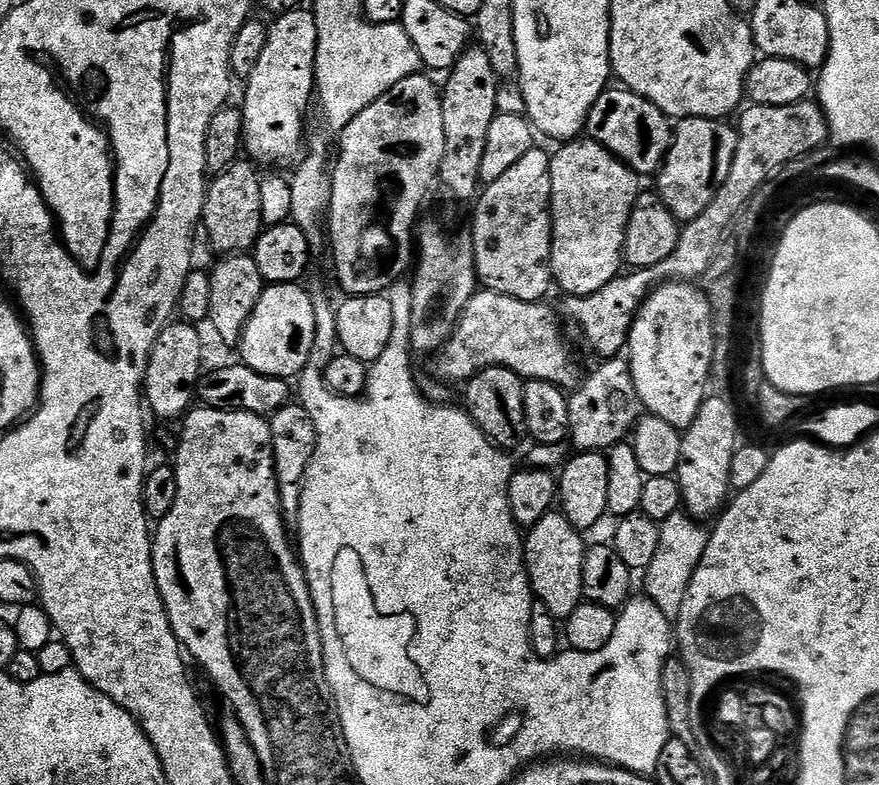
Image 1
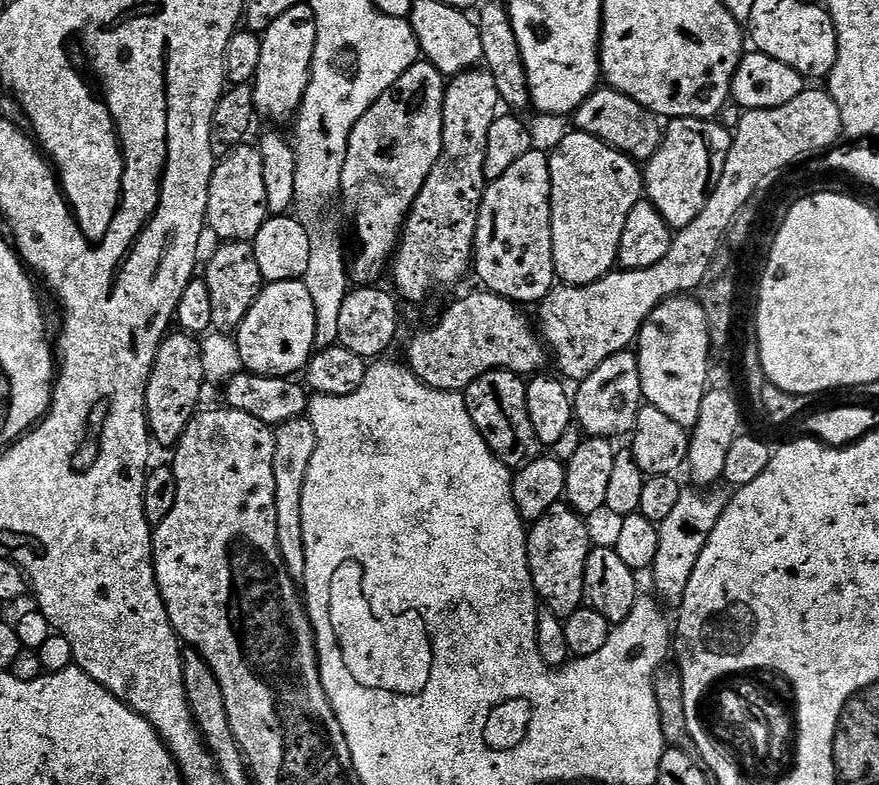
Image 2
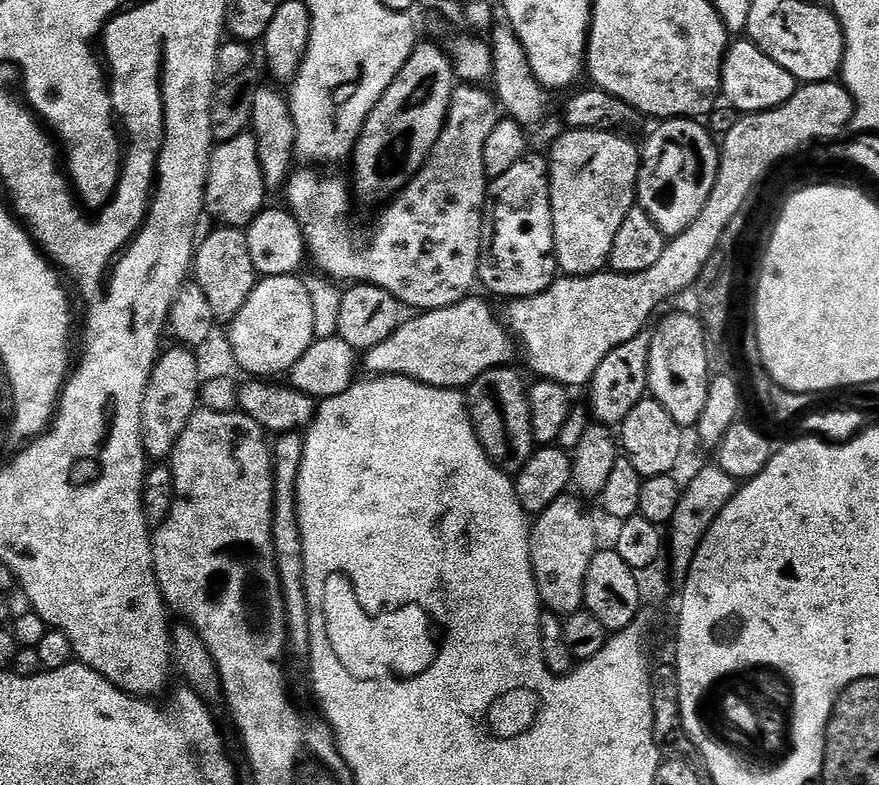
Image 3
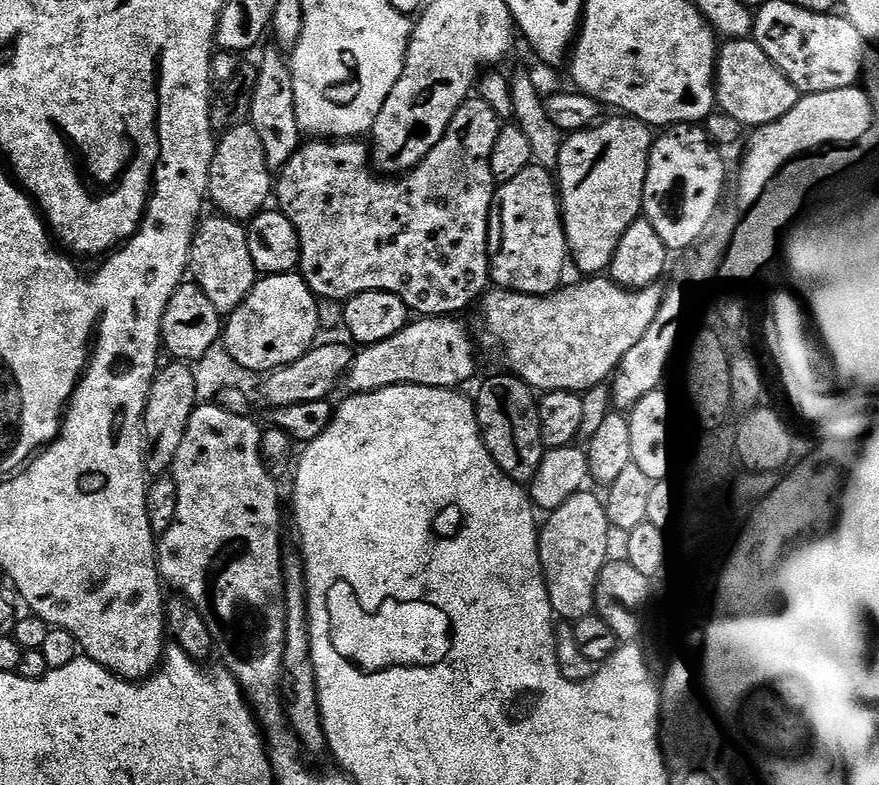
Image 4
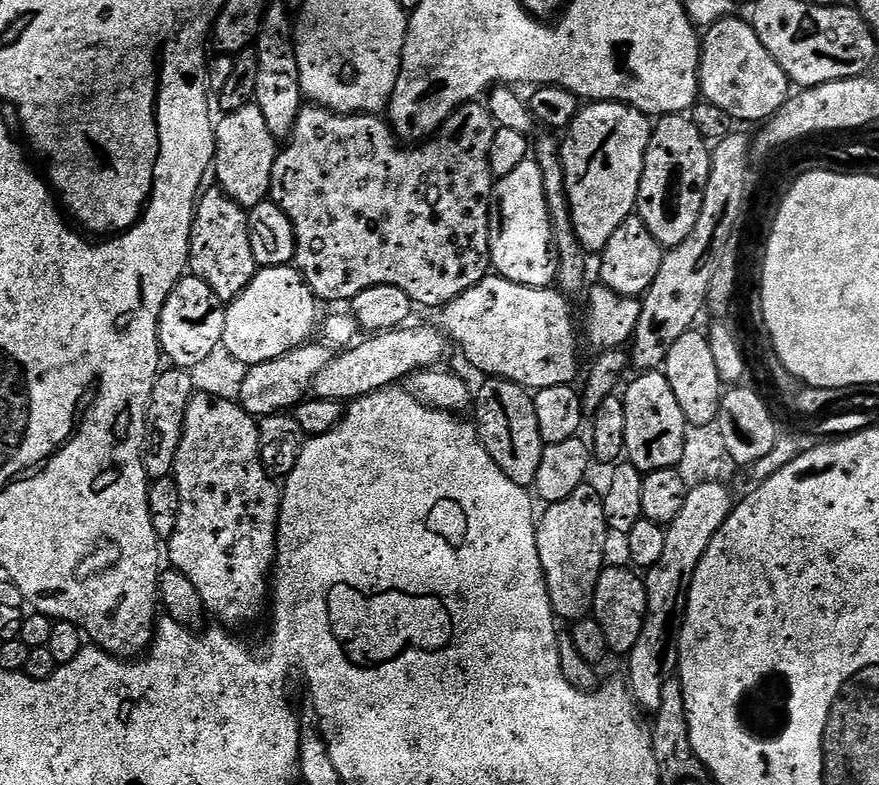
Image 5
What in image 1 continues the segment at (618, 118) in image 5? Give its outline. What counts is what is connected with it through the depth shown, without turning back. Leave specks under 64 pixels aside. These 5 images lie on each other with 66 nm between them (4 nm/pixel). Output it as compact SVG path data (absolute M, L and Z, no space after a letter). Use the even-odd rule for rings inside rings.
M577 138L551 153L552 278L569 296L589 296L621 275L630 210L642 191L641 177L598 142Z

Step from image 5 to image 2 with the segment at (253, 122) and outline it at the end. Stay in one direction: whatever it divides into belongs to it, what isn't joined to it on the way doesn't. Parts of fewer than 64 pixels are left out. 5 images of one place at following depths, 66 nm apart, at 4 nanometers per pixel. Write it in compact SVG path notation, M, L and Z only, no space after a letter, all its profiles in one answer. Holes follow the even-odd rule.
M241 146L223 157L212 170L208 191L208 214L206 228L217 236L217 241L256 239L258 230L269 218L266 206L266 182L262 182L262 158L259 147Z

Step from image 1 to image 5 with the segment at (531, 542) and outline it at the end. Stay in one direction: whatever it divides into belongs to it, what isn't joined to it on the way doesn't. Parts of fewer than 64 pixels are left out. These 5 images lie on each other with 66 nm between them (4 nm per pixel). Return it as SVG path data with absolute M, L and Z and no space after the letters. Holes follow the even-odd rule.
M585 482L570 498L562 498L562 502L549 504L543 509L544 517L539 517L536 526L536 545L538 558L542 562L544 581L548 587L548 597L552 603L552 611L561 621L575 622L585 619L592 611L594 590L598 586L600 573L606 567L604 547L608 544L610 529L604 517L604 501L599 491L591 488L591 483Z

